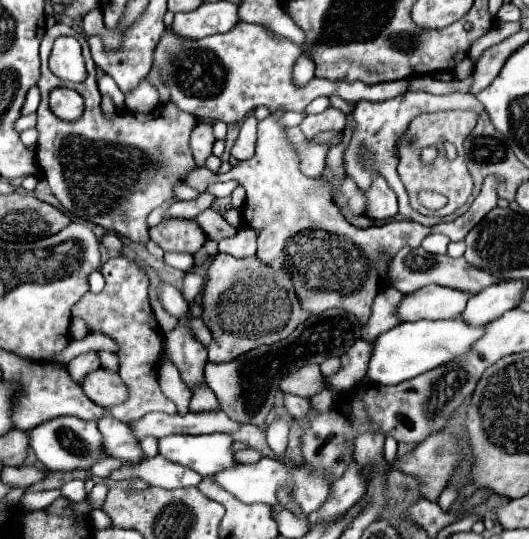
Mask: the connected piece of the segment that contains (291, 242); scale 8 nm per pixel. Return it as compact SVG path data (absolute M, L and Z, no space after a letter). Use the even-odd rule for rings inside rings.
M276 112L272 118L258 122L256 154L250 160L240 162L226 174L213 174L205 166L200 167L192 171L185 182L199 193L205 192L210 182L227 182L231 178L246 188L246 202L240 212L244 224L258 234L256 256L266 266L272 266L272 270L284 270L292 278L296 296L308 314L322 314L330 308L342 308L352 312L358 322L364 324L372 314L372 302L380 288L380 278L374 266L378 248L384 248L392 258L404 246L418 248L428 234L440 232L450 240L462 240L492 208L496 208L496 188L500 182L496 182L496 178L486 178L482 192L476 196L470 208L452 222L422 226L412 220L392 220L382 226L356 228L340 216L340 210L336 204L332 204L324 184L302 176L298 156L286 142L284 128L276 124L280 114L282 112Z

